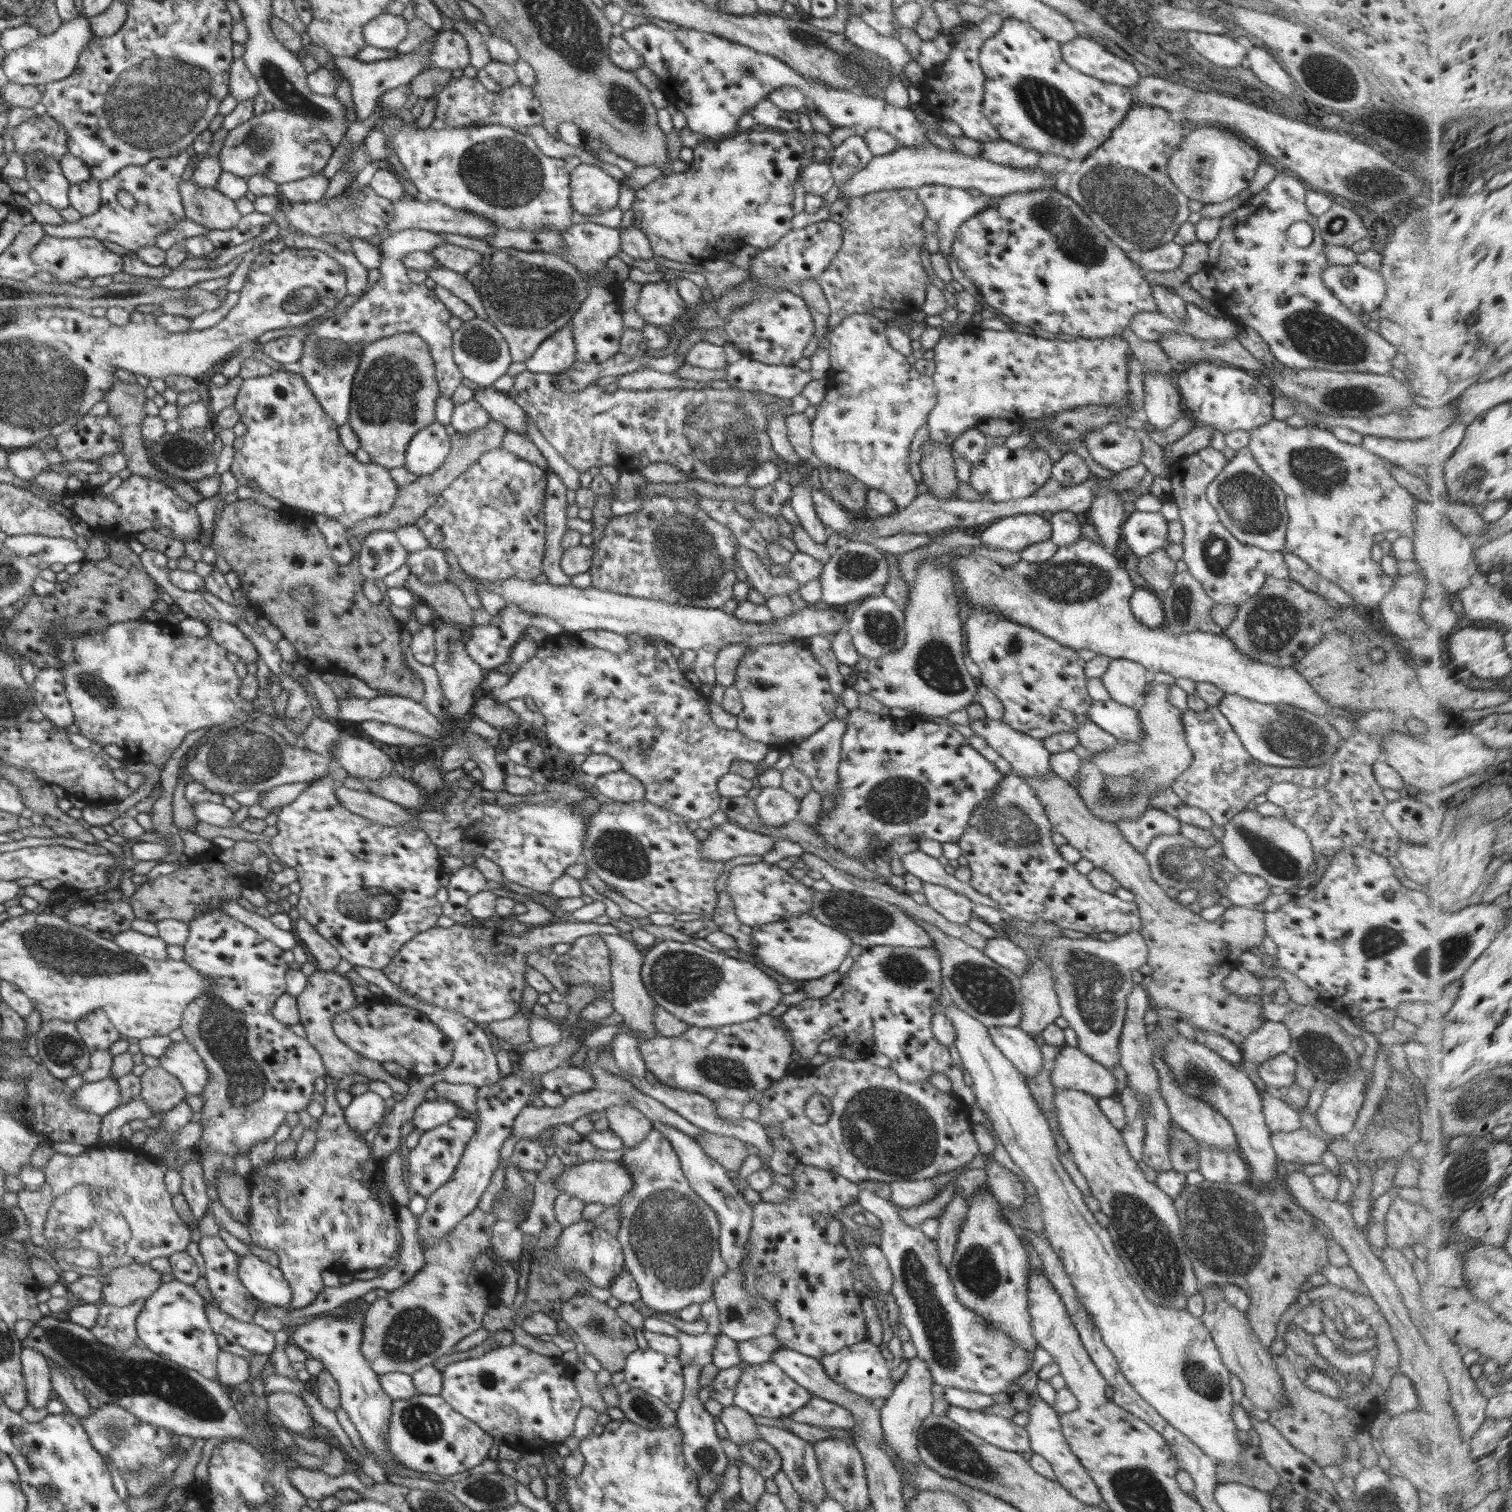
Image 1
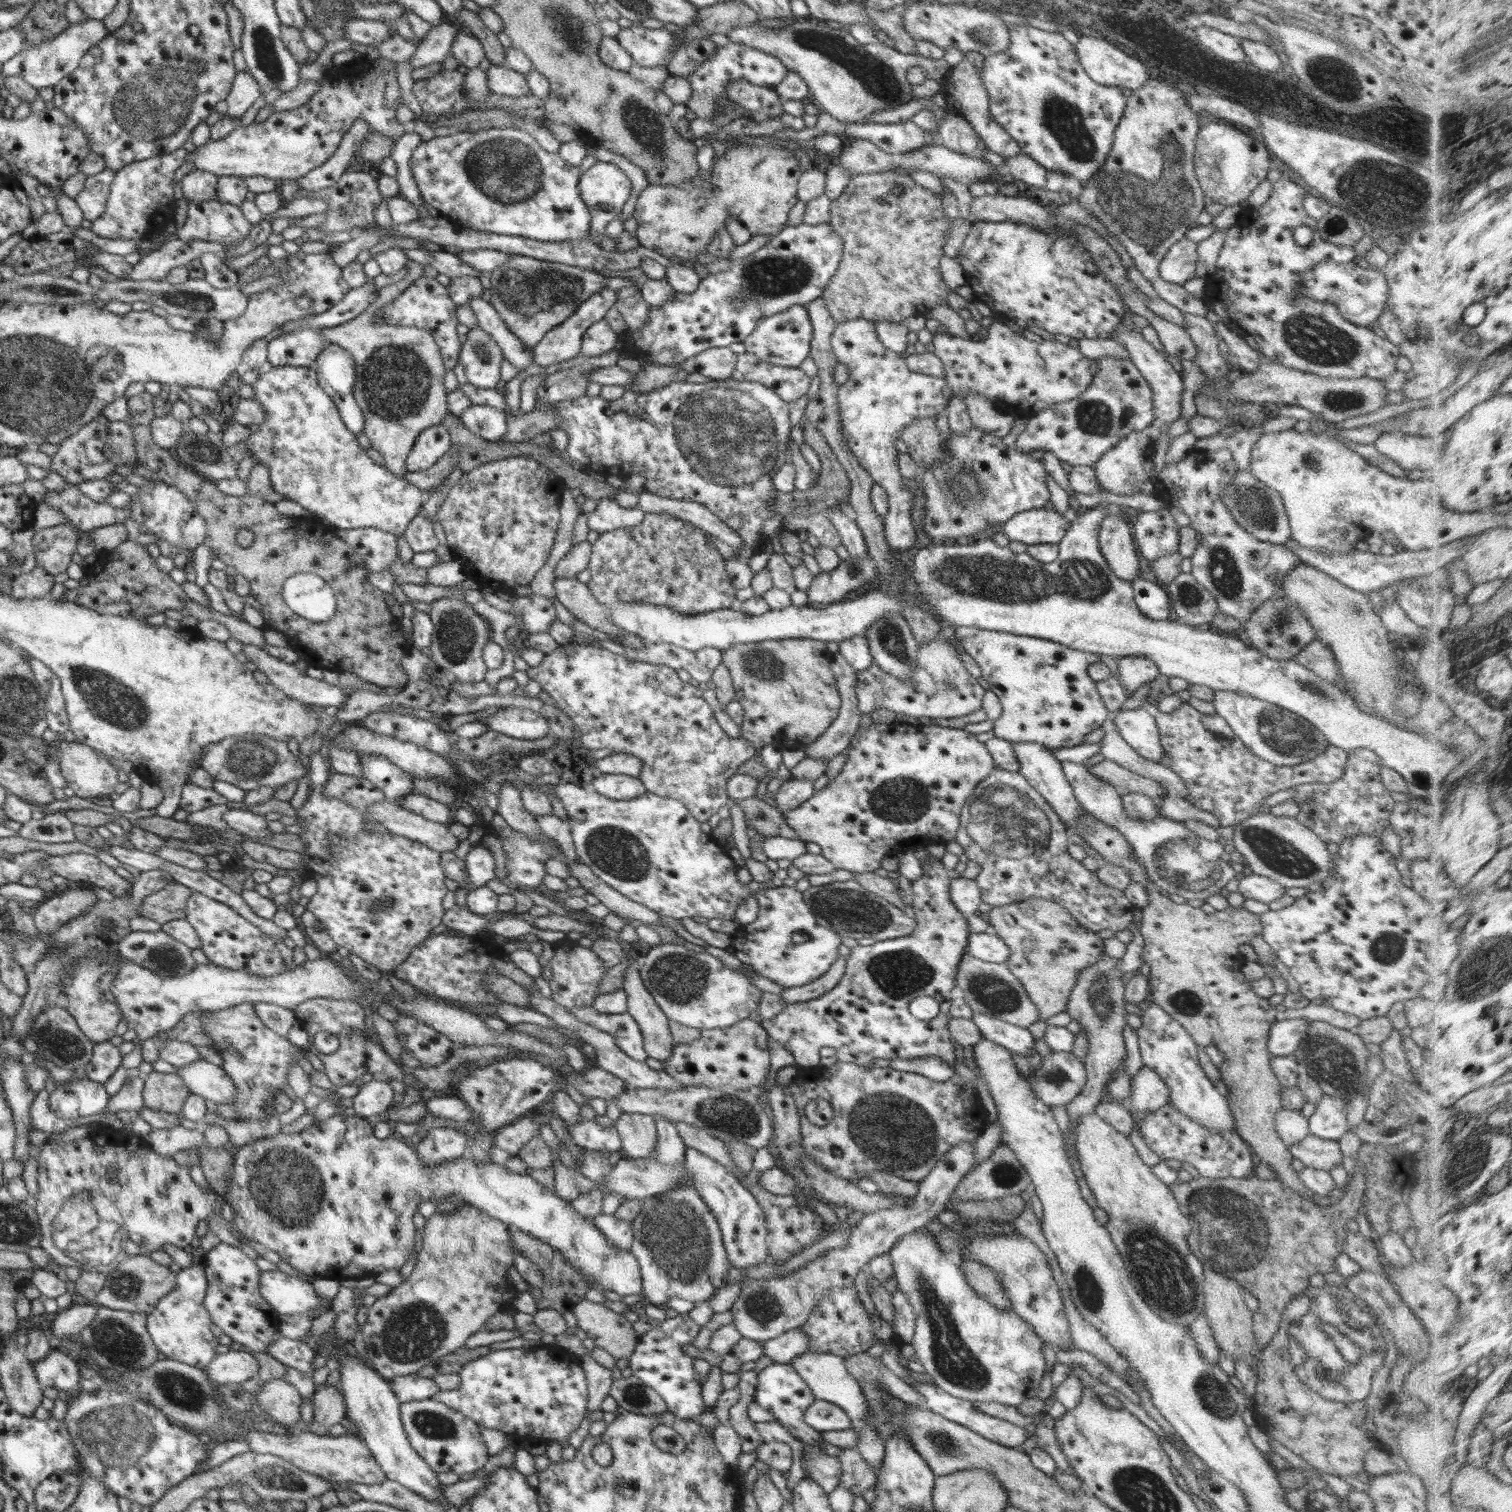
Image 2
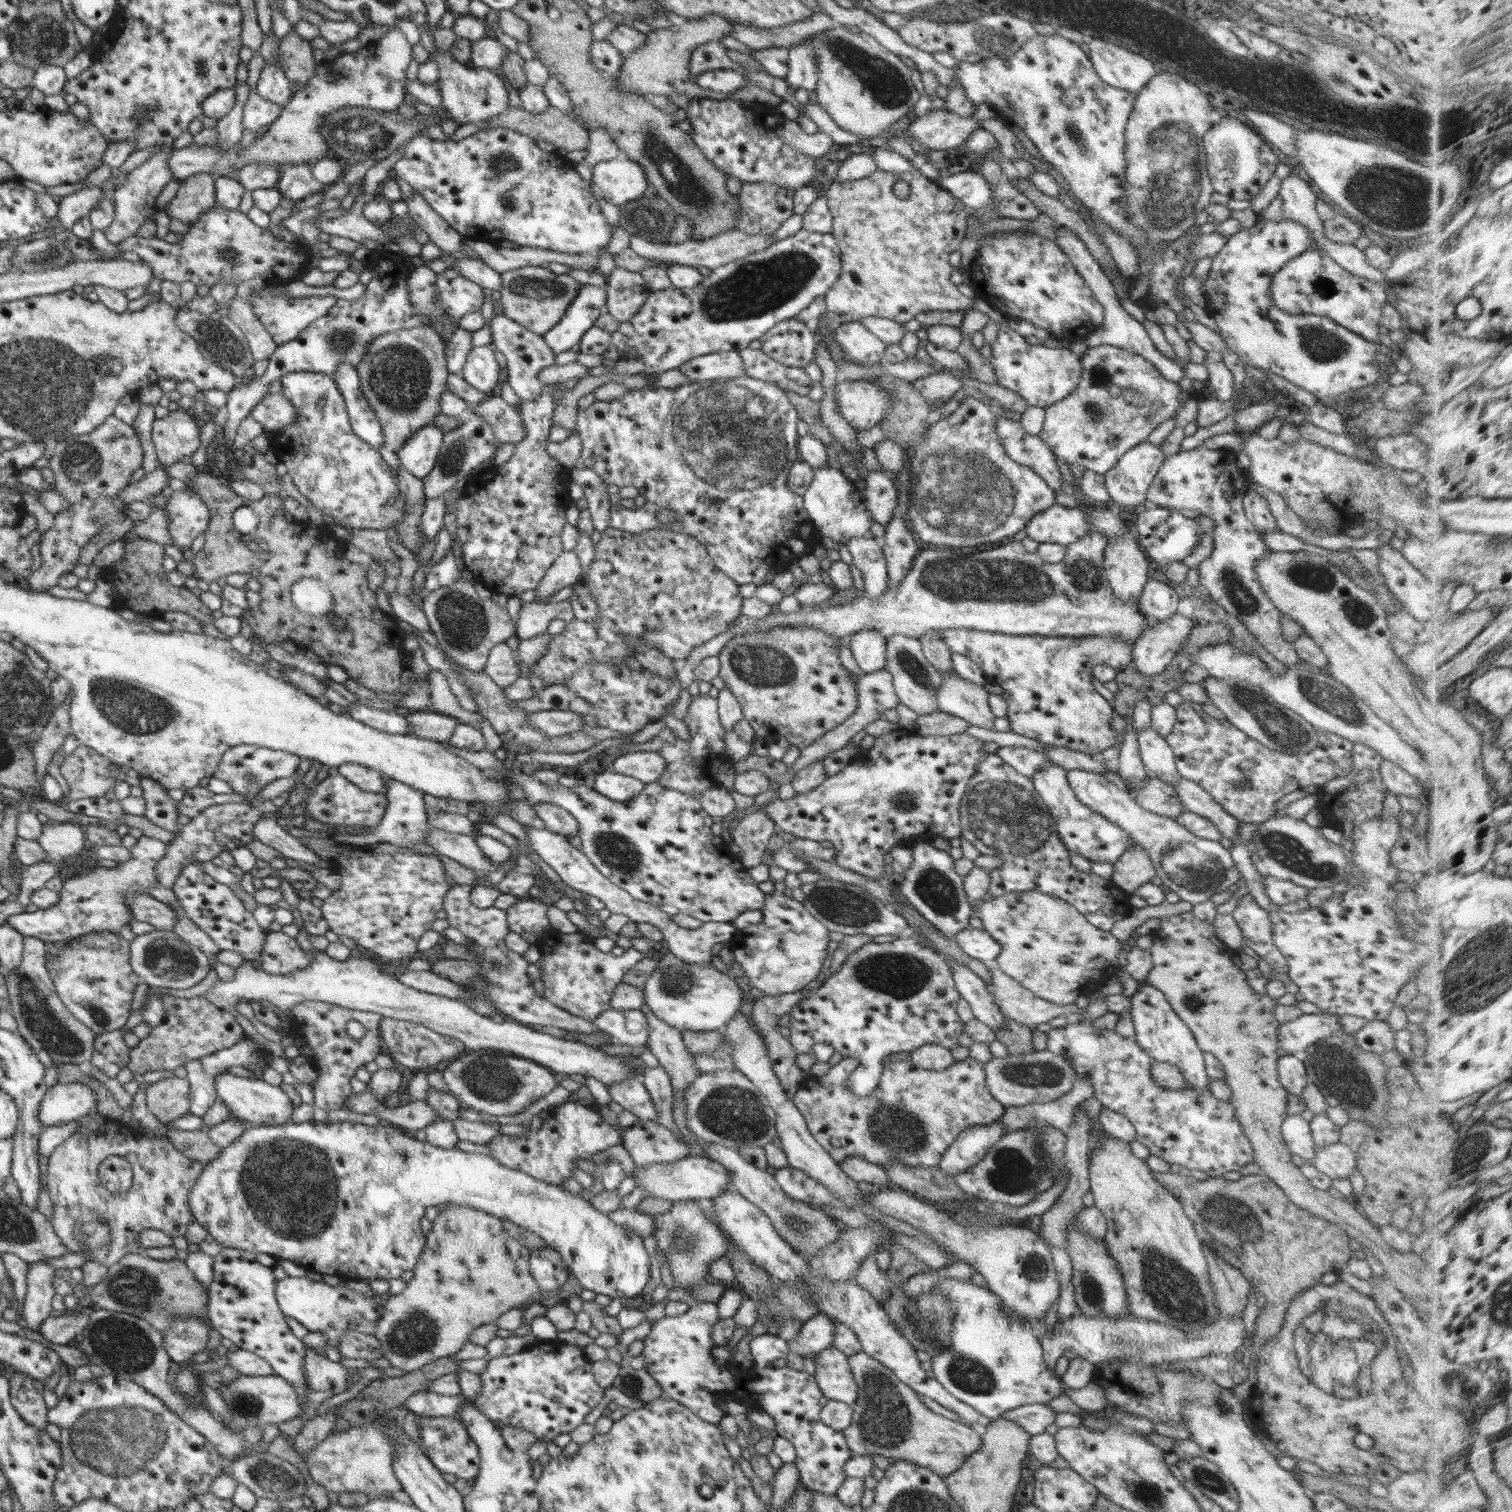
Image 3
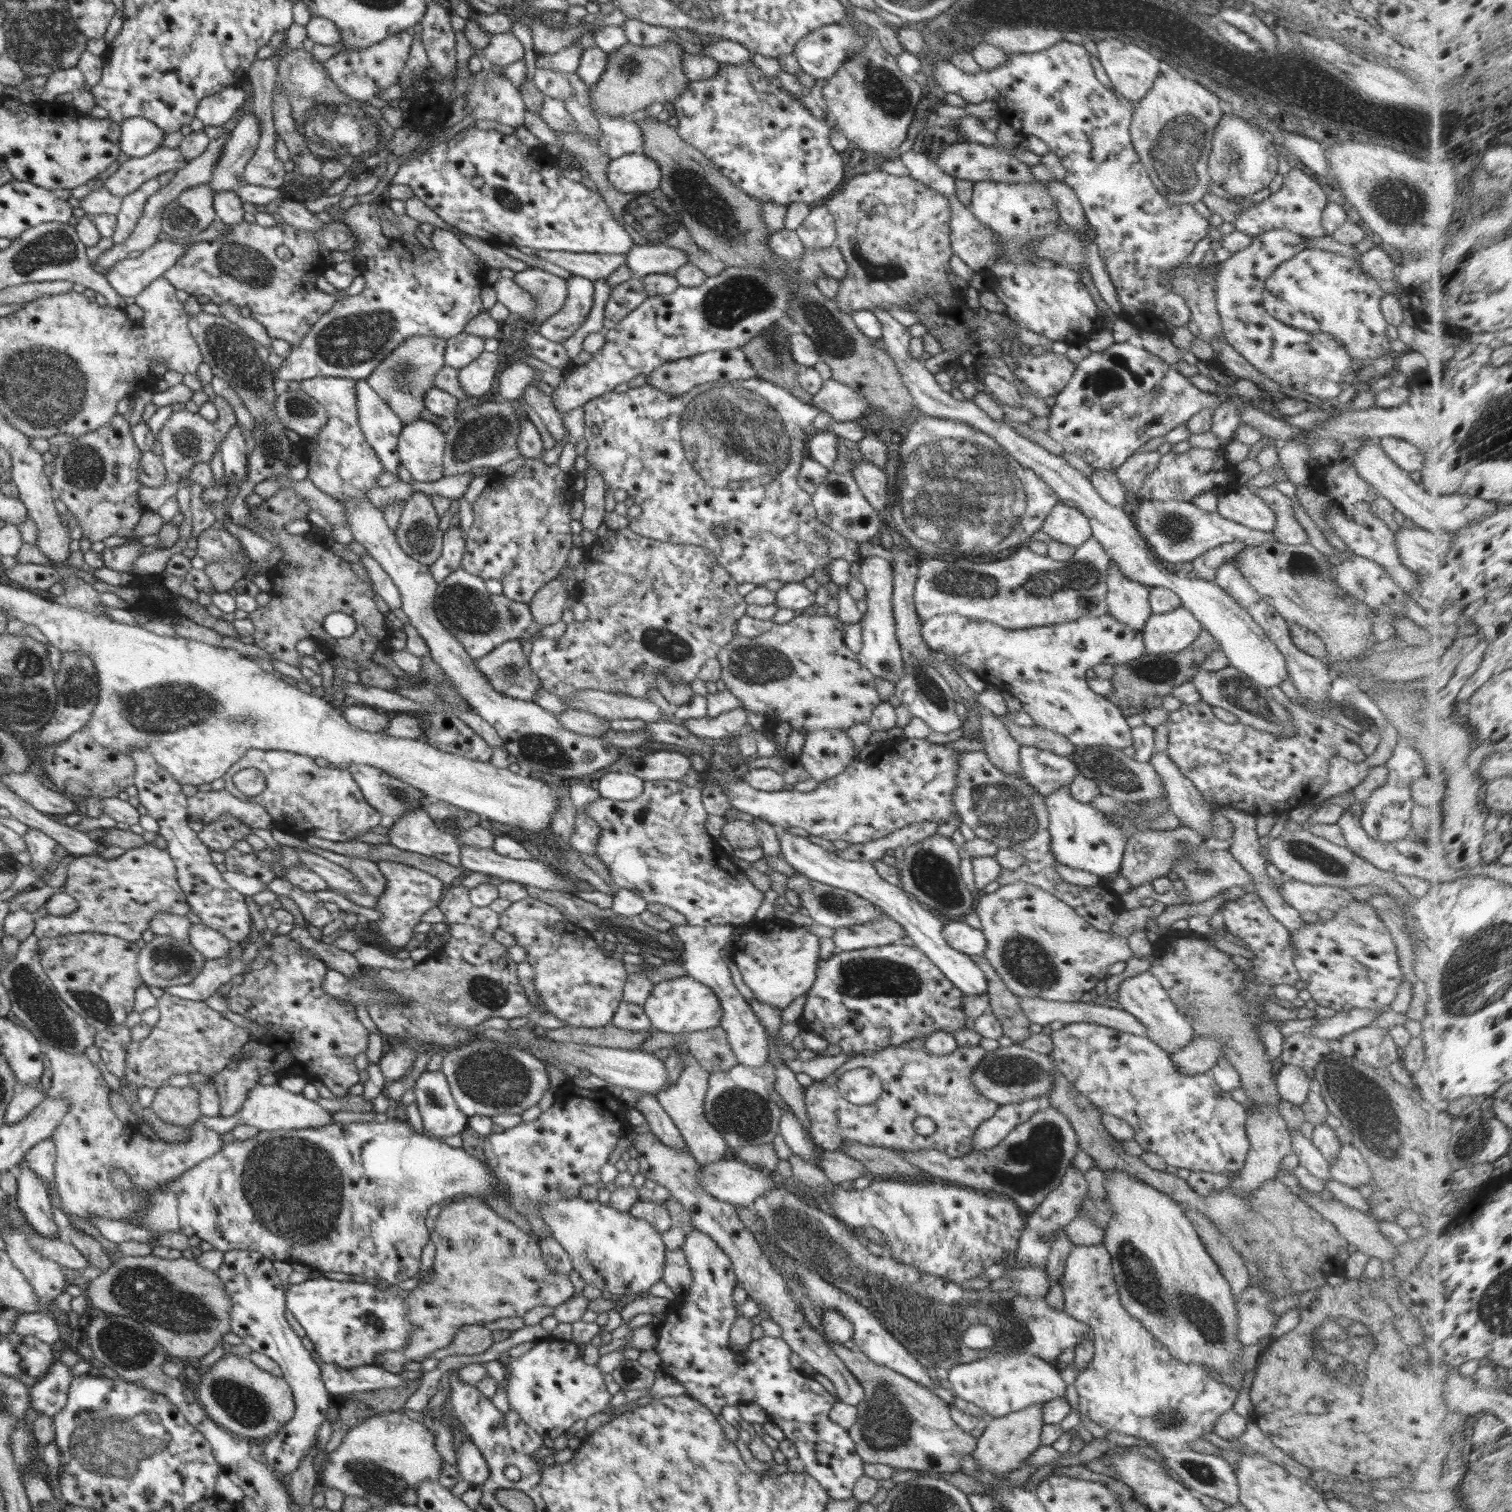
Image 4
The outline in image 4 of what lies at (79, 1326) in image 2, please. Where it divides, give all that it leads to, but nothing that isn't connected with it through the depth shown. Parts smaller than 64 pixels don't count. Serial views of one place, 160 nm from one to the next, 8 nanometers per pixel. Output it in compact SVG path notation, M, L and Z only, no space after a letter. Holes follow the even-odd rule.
M24 1313L14 1324L14 1333L32 1336L50 1346L60 1340L60 1332L52 1316L44 1313Z

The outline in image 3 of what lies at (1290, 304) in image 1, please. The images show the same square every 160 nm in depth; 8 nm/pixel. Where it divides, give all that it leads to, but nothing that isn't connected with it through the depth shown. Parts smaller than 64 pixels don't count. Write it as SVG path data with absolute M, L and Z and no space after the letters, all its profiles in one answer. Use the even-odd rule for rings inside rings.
M1258 220L1256 225L1250 228L1241 228L1236 234L1228 236L1224 248L1211 258L1210 272L1203 282L1209 300L1206 312L1215 317L1223 341L1246 366L1281 376L1312 393L1318 400L1338 397L1344 393L1358 393L1369 385L1372 386L1380 375L1384 374L1376 368L1376 357L1378 355L1391 357L1390 347L1380 342L1366 340L1326 316L1288 314L1272 304L1269 288L1276 272L1288 261L1306 251L1322 252L1308 229L1295 220Z

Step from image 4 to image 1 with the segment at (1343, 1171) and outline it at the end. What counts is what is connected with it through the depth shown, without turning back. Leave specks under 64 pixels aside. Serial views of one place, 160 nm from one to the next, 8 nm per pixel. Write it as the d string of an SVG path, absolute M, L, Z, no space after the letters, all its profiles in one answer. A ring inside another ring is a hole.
M1307 1128L1272 1133L1271 1145L1278 1158L1294 1164L1320 1164L1327 1145Z

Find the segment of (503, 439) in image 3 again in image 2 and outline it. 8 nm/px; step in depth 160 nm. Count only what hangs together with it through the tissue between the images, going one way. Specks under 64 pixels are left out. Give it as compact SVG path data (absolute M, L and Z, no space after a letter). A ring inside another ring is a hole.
M472 404L462 415L462 424L476 436L486 441L498 442L508 431L506 424L507 412L496 408Z

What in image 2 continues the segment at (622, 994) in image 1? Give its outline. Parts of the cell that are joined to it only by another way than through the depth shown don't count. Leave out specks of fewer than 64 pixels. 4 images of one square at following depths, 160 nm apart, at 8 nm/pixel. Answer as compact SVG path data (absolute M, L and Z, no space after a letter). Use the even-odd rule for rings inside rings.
M625 954L624 959L631 962L624 973L622 985L622 990L627 996L627 1013L640 1027L647 1056L665 1062L672 1054L673 1045L676 1043L669 1029L669 1018L644 987L639 974L642 961L634 960Z

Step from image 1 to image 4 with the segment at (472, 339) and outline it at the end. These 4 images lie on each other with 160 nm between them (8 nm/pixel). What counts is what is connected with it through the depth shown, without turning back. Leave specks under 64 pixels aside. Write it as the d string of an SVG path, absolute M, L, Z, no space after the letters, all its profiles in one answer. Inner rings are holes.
M484 351L465 368L459 369L458 381L468 397L481 397L491 390L498 372L499 360L494 352Z

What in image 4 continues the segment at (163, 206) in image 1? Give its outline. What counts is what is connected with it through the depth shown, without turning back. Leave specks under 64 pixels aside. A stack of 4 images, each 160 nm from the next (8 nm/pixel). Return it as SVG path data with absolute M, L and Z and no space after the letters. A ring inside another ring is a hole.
M168 171L152 177L150 180L144 181L140 188L121 199L120 212L116 215L117 223L112 235L114 244L124 242L132 234L142 216L141 211L146 204L147 198L171 182L174 175L174 171Z

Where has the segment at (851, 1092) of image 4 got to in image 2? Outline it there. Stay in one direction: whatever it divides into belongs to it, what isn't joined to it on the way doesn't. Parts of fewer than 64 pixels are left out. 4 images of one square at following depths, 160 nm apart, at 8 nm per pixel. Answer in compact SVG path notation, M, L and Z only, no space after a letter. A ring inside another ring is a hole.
M930 856L928 862L922 866L922 871L922 877L911 882L910 892L907 893L912 902L909 913L918 923L911 935L900 936L899 939L879 940L868 946L852 947L846 961L845 974L833 990L812 1000L787 1004L776 1017L760 1020L769 1036L792 1053L799 1068L811 1069L818 1065L821 1059L820 1049L825 1046L834 1048L838 1061L858 1064L865 1068L873 1066L874 1058L912 1060L922 1057L941 1058L953 1068L956 1060L956 1042L949 1031L952 1018L949 1008L956 995L954 976L965 954L970 930L948 896L952 877L948 876L951 873L947 874L941 860ZM916 996L935 998L940 1003L938 1016L928 1022L914 1019L909 1014L908 1002Z

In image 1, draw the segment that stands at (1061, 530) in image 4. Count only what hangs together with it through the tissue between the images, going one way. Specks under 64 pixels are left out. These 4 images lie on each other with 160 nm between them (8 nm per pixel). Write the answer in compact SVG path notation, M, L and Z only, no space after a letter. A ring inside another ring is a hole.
M1018 514L994 520L975 532L984 547L1023 551L1027 546L1051 538L1051 522L1038 514Z

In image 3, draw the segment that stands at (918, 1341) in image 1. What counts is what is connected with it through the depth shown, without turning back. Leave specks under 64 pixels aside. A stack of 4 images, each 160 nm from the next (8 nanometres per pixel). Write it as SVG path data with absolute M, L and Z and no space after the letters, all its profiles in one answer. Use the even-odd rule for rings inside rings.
M948 1278L942 1280L942 1282L936 1283L936 1286L932 1289L932 1293L940 1293L943 1297L948 1297L955 1304L955 1310L954 1313L952 1313L952 1327L950 1327L950 1330L952 1330L952 1333L950 1333L950 1345L948 1345L946 1349L940 1350L940 1353L936 1353L934 1357L931 1357L931 1363L929 1366L934 1372L934 1379L936 1379L938 1383L942 1384L944 1389L949 1394L952 1394L954 1398L968 1404L968 1406L971 1406L974 1410L982 1414L982 1416L986 1416L993 1420L1000 1417L1001 1414L1004 1414L1009 1410L1014 1410L1020 1406L1031 1404L1048 1405L1050 1401L1054 1400L1054 1398L1064 1394L1063 1384L1061 1383L1060 1378L1056 1376L1053 1371L1048 1369L1048 1366L1044 1361L1043 1349L1042 1345L1040 1345L1040 1341L1038 1341L1037 1331L1034 1330L1033 1326L1030 1325L1028 1320L1025 1320L1024 1317L1014 1313L1006 1313L1006 1311L1003 1310L1000 1297L996 1296L996 1294L994 1294L987 1286L980 1287L968 1280Z

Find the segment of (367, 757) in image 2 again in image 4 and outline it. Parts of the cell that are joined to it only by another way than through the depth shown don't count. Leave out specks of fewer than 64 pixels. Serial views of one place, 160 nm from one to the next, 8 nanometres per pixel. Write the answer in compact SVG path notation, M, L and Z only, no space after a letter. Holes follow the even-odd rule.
M422 803L405 812L391 827L387 835L390 846L461 866L460 842L435 824Z

